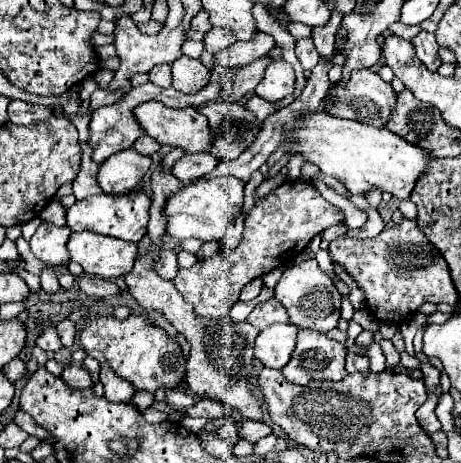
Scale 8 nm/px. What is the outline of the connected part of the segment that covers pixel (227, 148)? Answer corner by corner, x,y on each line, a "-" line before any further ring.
207,103
199,109
213,129
213,155
217,159
239,157
259,135
255,117
237,103

